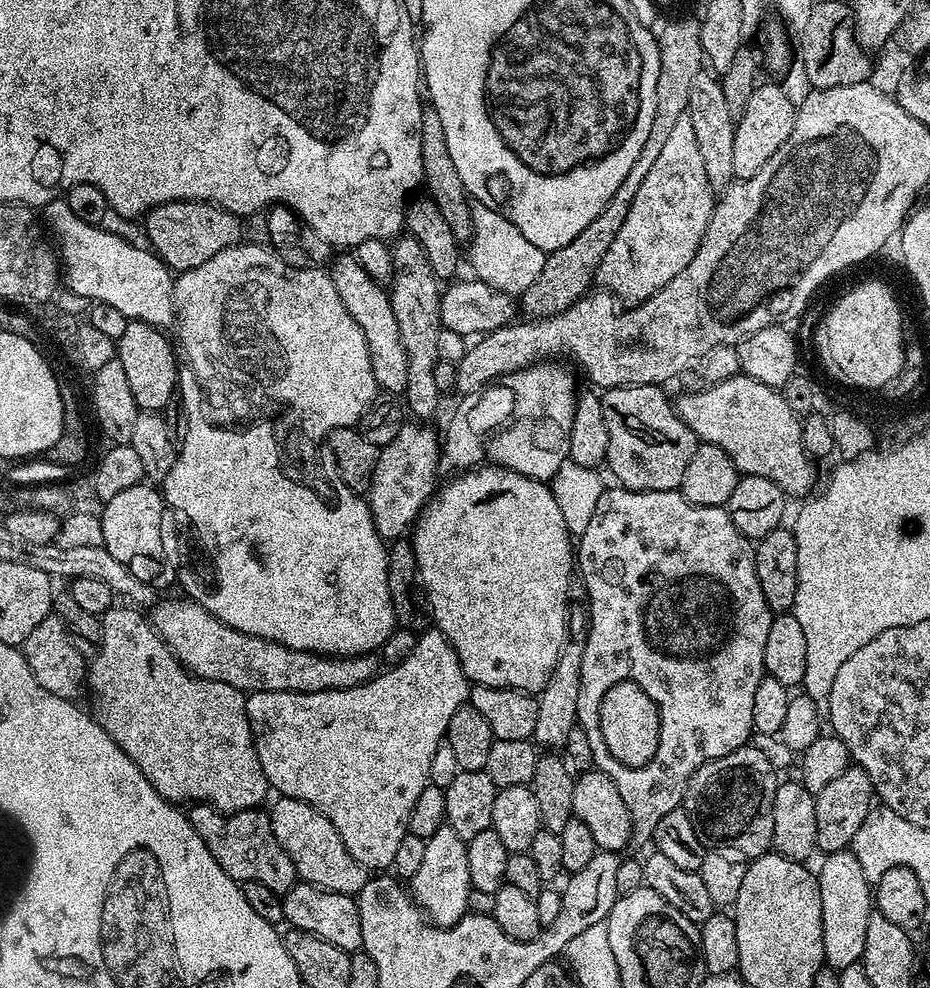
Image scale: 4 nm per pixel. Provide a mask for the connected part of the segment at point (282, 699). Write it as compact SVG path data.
M429 627L429 632L420 632L416 637L413 650L399 664L393 664L384 672L381 671L374 679L346 690L330 690L329 692L250 692L246 696L246 714L252 727L252 743L256 746L258 762L262 762L262 770L266 774L269 785L277 788L280 796L289 796L299 800L307 800L313 804L338 830L338 838L350 850L350 854L364 868L369 870L388 870L394 862L394 853L407 834L410 822L410 810L414 810L414 801L418 794L426 790L430 782L430 762L434 758L434 750L438 750L440 741L448 735L450 718L454 718L454 710L468 703L470 681L468 675L460 668L460 659L453 650L451 642L436 627Z

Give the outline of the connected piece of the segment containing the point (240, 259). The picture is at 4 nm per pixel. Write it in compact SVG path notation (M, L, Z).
M241 242L234 245L233 248L227 248L222 250L218 254L214 254L214 258L210 258L208 262L202 262L202 266L194 266L192 270L186 270L185 272L179 273L175 277L172 286L172 301L176 307L176 315L174 317L174 328L180 331L180 344L179 347L182 349L182 356L186 359L187 367L192 369L195 376L220 376L220 380L236 380L236 384L260 384L260 388L268 388L268 392L272 392L272 396L280 396L280 400L284 400L284 404L292 404L292 440L284 440L284 452L288 452L288 469L287 471L292 474L296 474L299 468L308 468L312 464L312 459L316 456L316 447L321 447L322 441L328 437L334 430L339 428L351 428L359 425L362 414L372 404L372 399L378 395L378 389L376 387L376 379L374 378L374 370L370 366L370 350L366 346L366 338L362 334L362 330L358 330L358 322L354 322L354 318L350 318L350 314L346 310L346 306L342 306L342 298L338 298L338 290L334 290L334 282L332 281L331 275L327 271L321 270L316 266L303 266L304 268L291 268L288 265L289 261L283 256L277 256L271 248L263 244L254 244L251 242Z

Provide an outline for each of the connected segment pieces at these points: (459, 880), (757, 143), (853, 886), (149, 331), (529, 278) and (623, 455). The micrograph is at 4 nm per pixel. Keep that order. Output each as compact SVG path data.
M442 827L438 834L426 840L426 855L418 874L410 881L412 898L420 911L434 924L448 928L457 924L468 912L468 894L473 887L470 882L470 866L466 866L467 843L454 834L454 830Z
M757 83L749 91L744 113L736 120L737 132L734 134L734 176L737 181L754 178L754 174L758 174L758 170L762 170L762 166L766 166L766 162L770 162L774 150L778 150L778 146L782 146L782 142L786 142L786 138L790 138L790 130L794 130L794 118L796 117L797 110L794 100L792 104L791 98L776 84L759 84Z
M850 850L830 852L823 857L818 879L822 898L822 946L824 963L839 970L864 959L866 926L874 914L874 888L862 870L862 862Z
M133 320L122 334L122 338L116 341L116 355L126 369L126 379L130 381L130 391L134 393L134 402L145 412L163 413L165 406L177 395L178 392L178 352L172 344L163 336L161 329L154 324L147 324L141 320Z
M473 203L472 239L466 248L466 260L472 263L475 279L489 284L494 290L519 294L528 289L542 274L545 253L534 242L526 242L520 231L502 214L484 204Z
M627 384L621 388L603 389L602 418L606 418L606 430L609 431L608 459L606 468L616 475L615 483L621 488L629 488L635 492L674 492L679 489L682 474L686 474L686 466L690 466L690 458L694 458L694 450L698 443L696 435L682 422L676 413L673 401L668 400L665 389L658 384Z

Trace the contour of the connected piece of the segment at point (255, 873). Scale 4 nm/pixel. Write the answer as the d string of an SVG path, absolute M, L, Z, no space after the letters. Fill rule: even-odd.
M192 804L186 815L198 838L206 842L206 850L214 854L214 862L218 862L218 866L222 866L222 870L226 870L232 880L262 882L262 886L281 894L298 883L294 862L290 862L286 850L278 846L278 838L274 838L267 811L251 808L227 813L219 812L208 804Z

